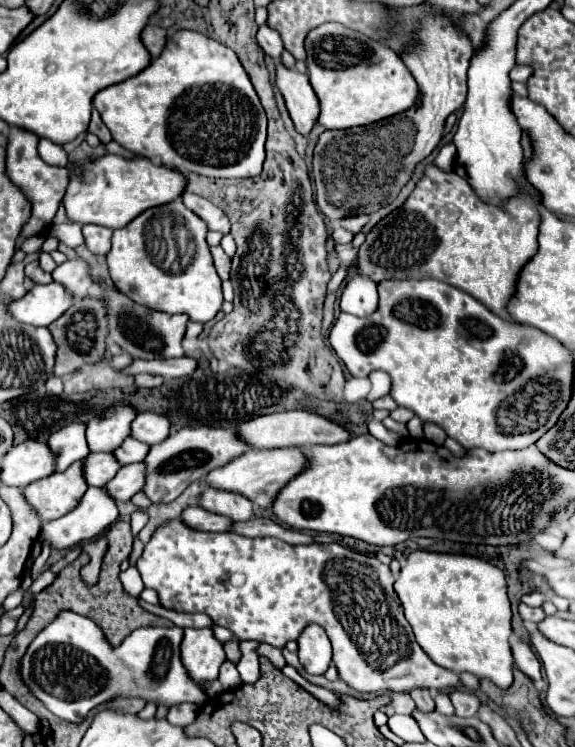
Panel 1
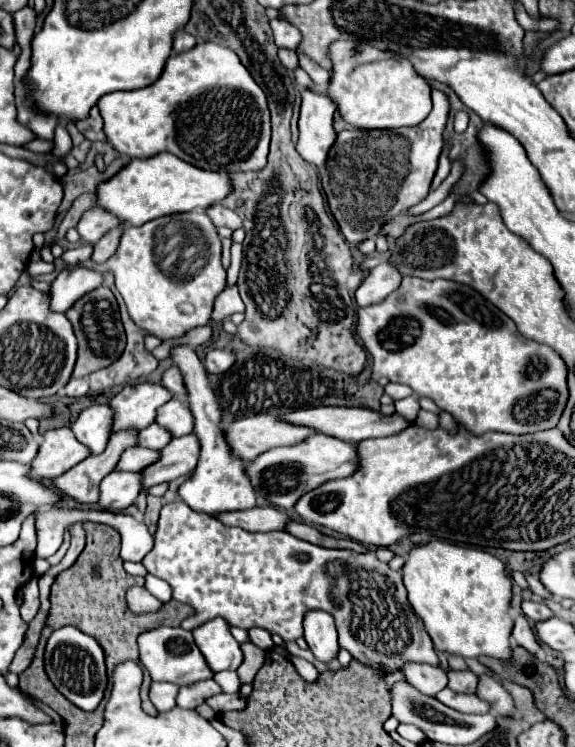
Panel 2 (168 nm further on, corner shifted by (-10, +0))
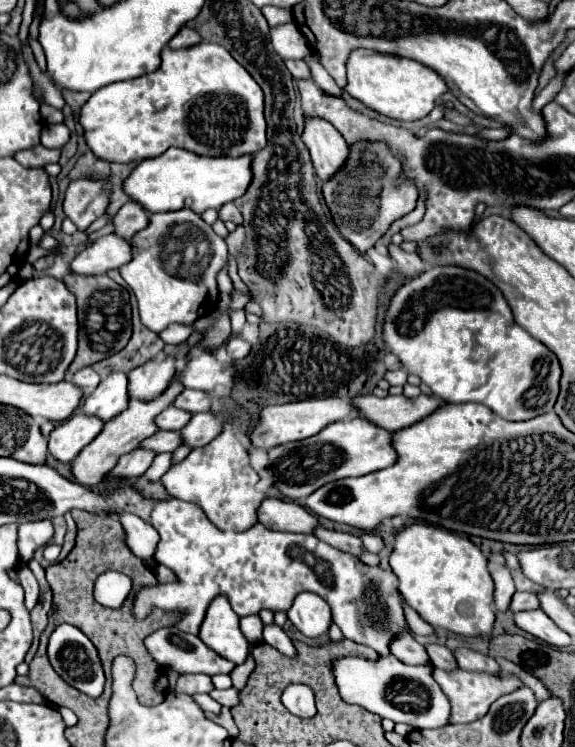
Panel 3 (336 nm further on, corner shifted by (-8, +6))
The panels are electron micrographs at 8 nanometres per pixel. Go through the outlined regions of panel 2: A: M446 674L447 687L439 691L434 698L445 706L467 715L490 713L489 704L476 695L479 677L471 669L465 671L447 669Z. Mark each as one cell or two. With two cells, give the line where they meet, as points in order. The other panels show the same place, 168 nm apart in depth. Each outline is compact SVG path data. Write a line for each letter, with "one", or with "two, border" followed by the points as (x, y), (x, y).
A: two, border (447, 687), (459, 693), (475, 694)

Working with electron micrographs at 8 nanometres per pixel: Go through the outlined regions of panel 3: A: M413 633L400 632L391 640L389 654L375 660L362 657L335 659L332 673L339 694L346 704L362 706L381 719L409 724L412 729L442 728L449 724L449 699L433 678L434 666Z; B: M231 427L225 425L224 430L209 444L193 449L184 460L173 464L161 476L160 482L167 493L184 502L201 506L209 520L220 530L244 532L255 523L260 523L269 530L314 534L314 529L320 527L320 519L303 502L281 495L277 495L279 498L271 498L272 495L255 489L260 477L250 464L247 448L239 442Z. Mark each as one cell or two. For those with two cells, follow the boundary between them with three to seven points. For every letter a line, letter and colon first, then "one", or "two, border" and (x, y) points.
A: two, border (389, 653), (409, 664), (429, 662)
B: two, border (268, 495), (258, 505), (258, 522)

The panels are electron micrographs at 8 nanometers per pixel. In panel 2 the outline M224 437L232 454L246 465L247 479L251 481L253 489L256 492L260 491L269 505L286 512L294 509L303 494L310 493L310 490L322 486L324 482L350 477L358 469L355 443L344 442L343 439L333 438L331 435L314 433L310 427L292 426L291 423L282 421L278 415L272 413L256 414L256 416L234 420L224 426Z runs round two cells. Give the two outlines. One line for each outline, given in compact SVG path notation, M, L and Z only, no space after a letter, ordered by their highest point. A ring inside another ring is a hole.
M272 413L256 414L256 416L234 420L224 426L227 445L230 446L232 454L244 465L250 464L257 456L267 453L267 450L271 450L271 448L298 444L310 437L312 433L314 430L311 430L310 427L292 426L291 423L282 421L278 415L272 415Z
M312 433L310 437L293 446L271 448L267 453L260 454L246 465L247 479L256 492L267 500L269 505L282 509L293 510L299 498L310 490L322 486L324 482L338 478L350 477L358 469L358 453L355 443L344 442L343 439L331 435Z

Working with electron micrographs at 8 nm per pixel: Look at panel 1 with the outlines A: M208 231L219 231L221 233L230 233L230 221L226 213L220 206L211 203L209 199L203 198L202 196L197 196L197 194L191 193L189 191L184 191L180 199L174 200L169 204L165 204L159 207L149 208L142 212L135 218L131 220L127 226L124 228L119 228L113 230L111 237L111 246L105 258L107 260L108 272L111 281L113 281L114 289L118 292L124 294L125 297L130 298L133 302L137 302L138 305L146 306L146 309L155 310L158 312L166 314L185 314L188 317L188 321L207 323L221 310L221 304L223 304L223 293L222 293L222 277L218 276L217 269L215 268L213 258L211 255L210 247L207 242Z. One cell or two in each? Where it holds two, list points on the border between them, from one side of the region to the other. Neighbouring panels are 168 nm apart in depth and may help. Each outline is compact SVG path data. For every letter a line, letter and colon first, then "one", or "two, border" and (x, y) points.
A: two, border (181, 199), (206, 225), (208, 230)

